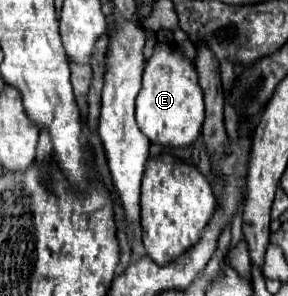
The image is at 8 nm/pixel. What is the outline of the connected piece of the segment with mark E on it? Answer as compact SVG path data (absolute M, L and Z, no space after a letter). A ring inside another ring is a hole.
M156 46L154 54L146 60L142 90L136 98L136 120L140 130L162 146L188 146L200 136L204 122L202 88L194 62L178 48Z

